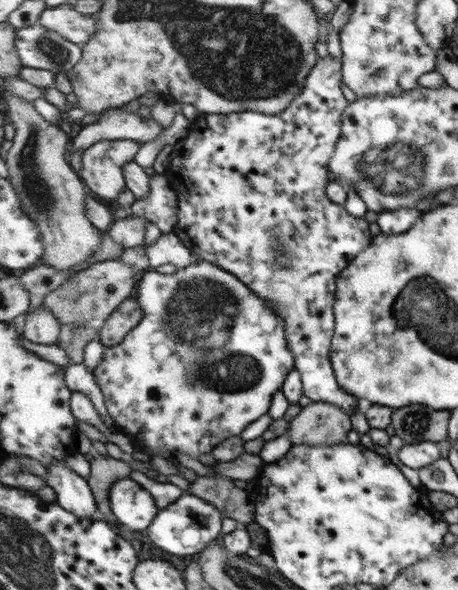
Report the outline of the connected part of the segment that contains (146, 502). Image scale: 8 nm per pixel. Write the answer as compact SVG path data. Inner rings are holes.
M131 477L118 481L111 497L120 523L139 534L149 530L161 510L153 493Z

